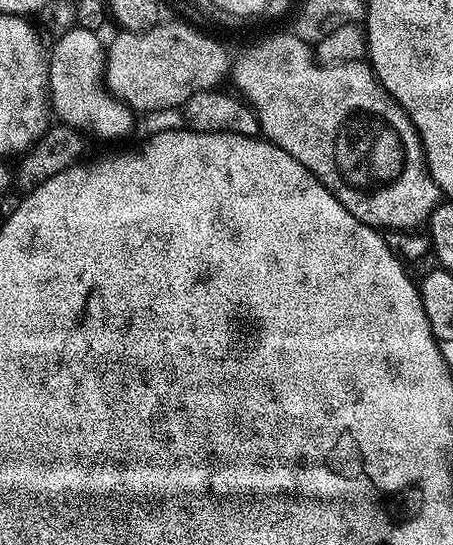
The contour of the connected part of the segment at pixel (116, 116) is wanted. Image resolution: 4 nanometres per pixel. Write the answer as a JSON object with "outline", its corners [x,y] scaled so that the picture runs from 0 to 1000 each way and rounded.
{"outline":[[[174,50],[146,57],[146,64],[121,70],[113,77],[106,97],[106,176],[110,180],[110,200],[128,213],[130,228],[152,229],[168,237],[179,248],[196,253],[214,251],[221,259],[256,259],[274,251],[291,237],[294,202],[285,200],[272,185],[263,185],[254,174],[238,165],[234,147],[234,83],[221,77],[221,61],[201,61]]]}

